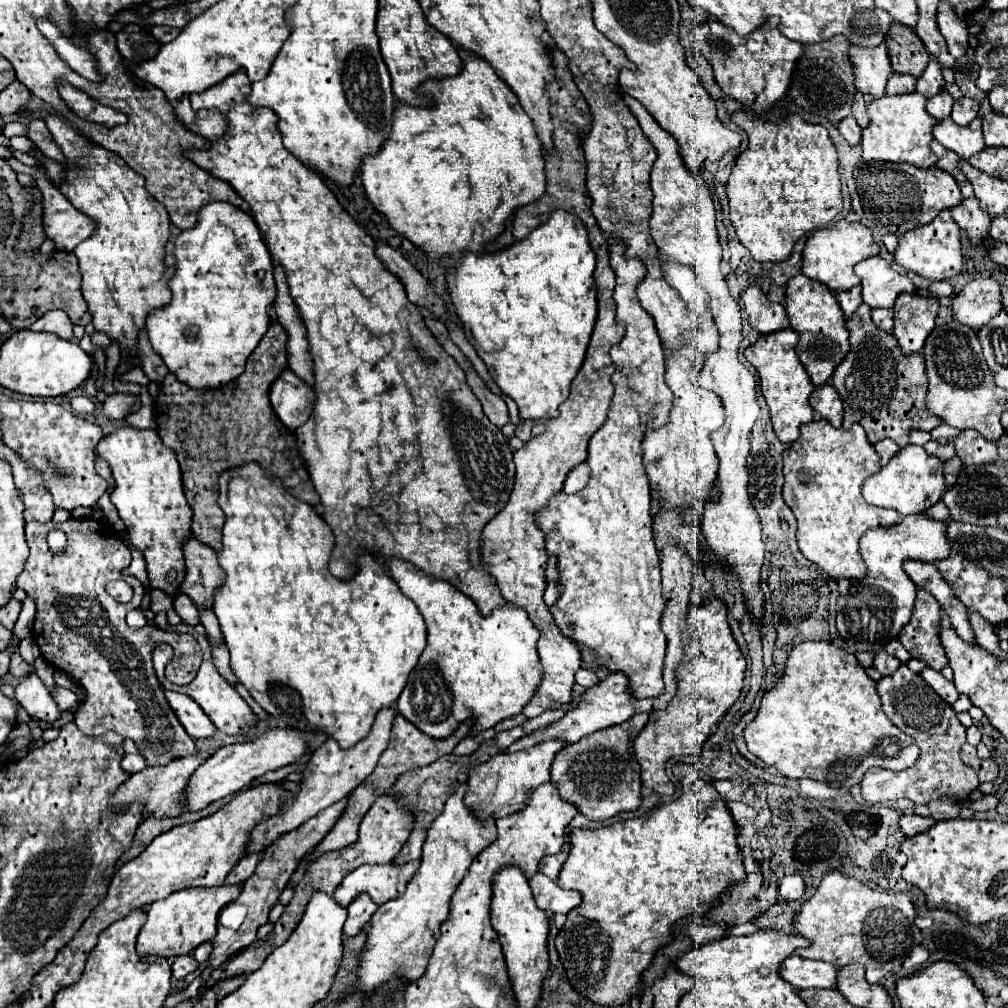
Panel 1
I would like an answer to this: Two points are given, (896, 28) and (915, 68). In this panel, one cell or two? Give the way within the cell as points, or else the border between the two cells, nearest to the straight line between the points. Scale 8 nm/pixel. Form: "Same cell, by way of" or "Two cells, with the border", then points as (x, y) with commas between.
Same cell, by way of (905, 48), (910, 66)

